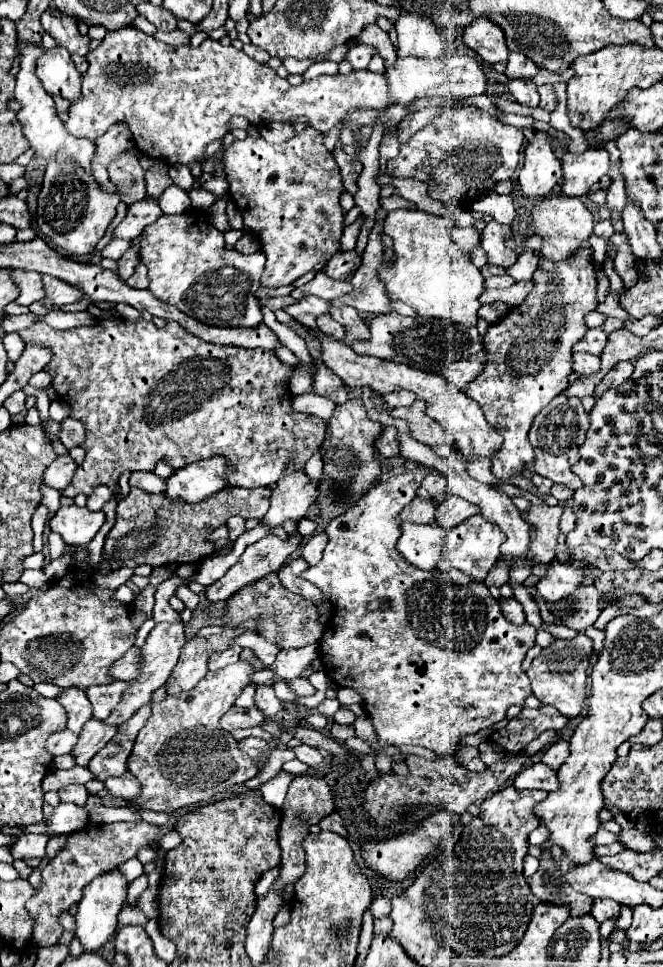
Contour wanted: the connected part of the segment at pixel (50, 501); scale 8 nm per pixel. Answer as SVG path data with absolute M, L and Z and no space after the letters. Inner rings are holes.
M43 484L41 487L42 500L41 503L44 504L50 513L56 513L60 508L60 498L61 494L59 491L48 487L46 484Z

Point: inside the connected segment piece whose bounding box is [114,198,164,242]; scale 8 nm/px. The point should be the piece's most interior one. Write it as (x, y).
(142, 214)

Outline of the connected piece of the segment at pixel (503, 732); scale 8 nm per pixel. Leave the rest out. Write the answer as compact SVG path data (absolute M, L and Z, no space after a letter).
M540 706L538 710L522 708L522 712L512 718L512 722L494 734L494 740L490 738L490 742L496 742L504 746L506 752L516 754L544 730L560 730L566 726L566 722L568 718L562 716L554 706Z

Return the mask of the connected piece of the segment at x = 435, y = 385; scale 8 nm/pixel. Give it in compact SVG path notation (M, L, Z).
M318 328L310 330L310 334L312 334L312 338L316 338L320 342L320 360L322 360L322 364L326 368L330 368L344 382L344 386L348 386L348 388L370 386L378 394L388 394L388 392L396 392L396 390L410 390L420 400L424 400L428 404L428 410L426 410L428 416L434 418L436 422L440 422L444 426L444 430L448 430L456 438L456 448L466 458L474 458L474 456L492 458L500 450L502 436L486 422L480 406L472 398L468 398L462 390L454 388L440 374L422 372L422 370L416 370L408 364L394 364L390 360L380 360L380 358L356 354L350 346L346 346L340 340L328 338Z

